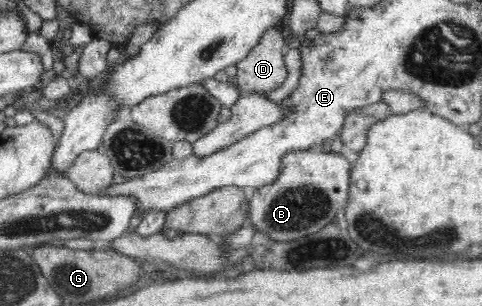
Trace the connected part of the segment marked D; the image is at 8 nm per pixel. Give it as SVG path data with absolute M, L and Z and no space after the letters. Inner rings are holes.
M275 28L268 29L258 45L236 66L236 85L242 93L265 93L278 89L288 75L282 33Z

